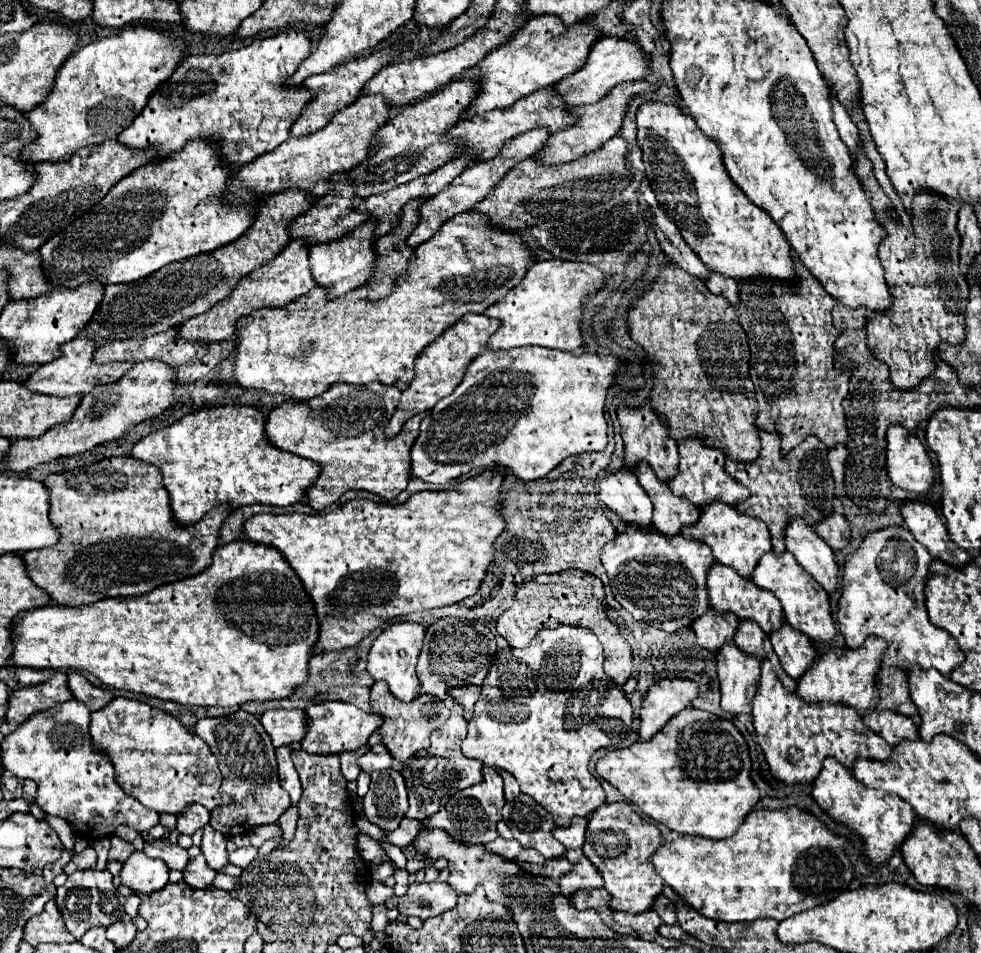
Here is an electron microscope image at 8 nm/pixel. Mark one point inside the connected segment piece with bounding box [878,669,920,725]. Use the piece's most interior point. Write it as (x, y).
(893, 685)

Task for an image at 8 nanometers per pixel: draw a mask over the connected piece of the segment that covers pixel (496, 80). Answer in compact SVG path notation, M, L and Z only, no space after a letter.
M544 15L544 17L532 17L522 25L504 45L498 45L496 49L488 51L488 55L474 65L474 71L478 73L480 89L472 103L464 109L460 119L472 119L480 113L488 113L492 109L504 109L518 99L554 85L556 81L568 77L576 69L580 69L588 57L588 51L592 43L600 37L600 31L592 27L588 21L582 25L562 25L558 17Z

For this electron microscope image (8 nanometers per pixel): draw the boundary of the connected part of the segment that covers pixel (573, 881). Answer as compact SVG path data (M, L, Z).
M570 849L566 857L572 863L572 871L562 875L558 881L566 897L570 897L570 893L576 893L578 889L596 889L604 885L604 881L600 881L600 873L596 873L596 867L584 857L580 849L576 851Z

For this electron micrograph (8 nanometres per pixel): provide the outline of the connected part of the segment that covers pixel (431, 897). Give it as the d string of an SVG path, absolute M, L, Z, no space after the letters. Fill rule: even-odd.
M432 881L432 883L412 883L408 893L400 897L398 911L406 917L414 915L420 919L434 917L438 913L444 913L446 909L452 909L456 905L456 893L448 887L448 883Z

